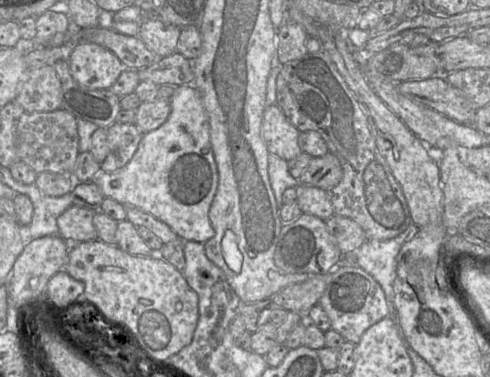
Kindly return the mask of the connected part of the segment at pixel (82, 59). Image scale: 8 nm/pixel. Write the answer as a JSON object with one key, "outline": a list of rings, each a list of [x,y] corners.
{"outline":[[[76,41],[69,57],[74,80],[89,89],[109,89],[125,70],[120,59],[105,47]]]}

